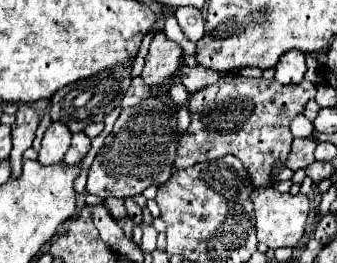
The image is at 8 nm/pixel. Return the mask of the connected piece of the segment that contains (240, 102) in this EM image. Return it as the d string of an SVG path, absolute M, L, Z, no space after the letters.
M220 78L216 84L194 92L188 100L192 122L186 136L178 144L174 162L176 170L184 170L198 162L212 162L216 158L232 154L242 160L254 188L268 188L272 182L276 182L272 174L274 166L278 162L286 164L286 158L290 154L292 118L302 114L306 102L314 96L316 86L308 80L284 86L276 80L266 78Z

